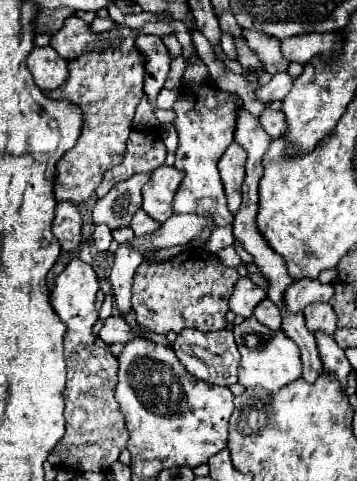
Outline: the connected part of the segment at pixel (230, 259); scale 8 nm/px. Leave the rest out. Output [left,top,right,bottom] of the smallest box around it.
[217,246,241,268]

